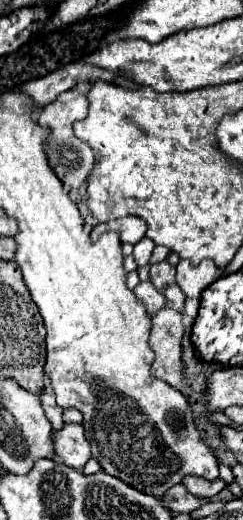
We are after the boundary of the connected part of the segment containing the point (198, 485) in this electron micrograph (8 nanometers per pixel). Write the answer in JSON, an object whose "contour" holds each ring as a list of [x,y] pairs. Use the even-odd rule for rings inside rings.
{"contour":[[[184,477],[182,479],[182,485],[188,489],[188,491],[192,491],[192,495],[200,495],[200,497],[214,497],[214,495],[218,495],[222,489],[224,489],[224,481],[222,479],[216,479],[216,481],[206,481],[206,479],[202,479],[202,477]]]}

